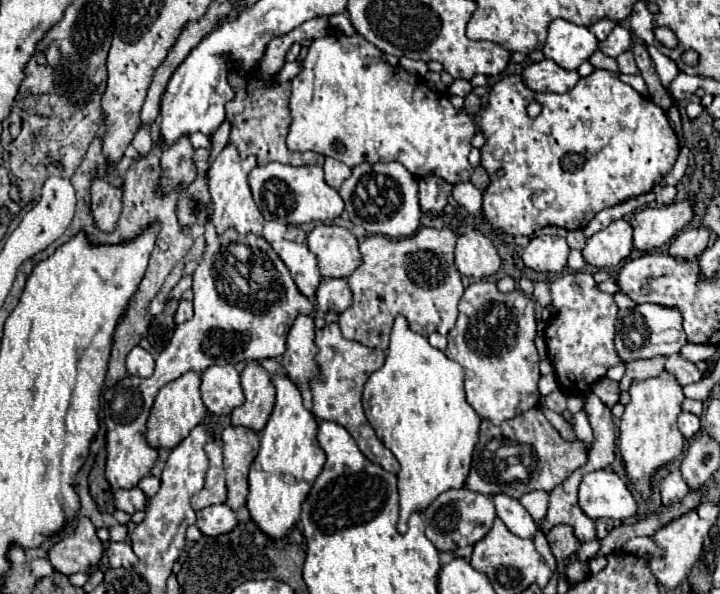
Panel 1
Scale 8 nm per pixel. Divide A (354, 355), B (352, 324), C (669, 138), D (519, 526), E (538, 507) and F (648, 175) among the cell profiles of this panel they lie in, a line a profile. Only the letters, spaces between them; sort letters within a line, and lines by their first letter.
A
B
C F
D
E

